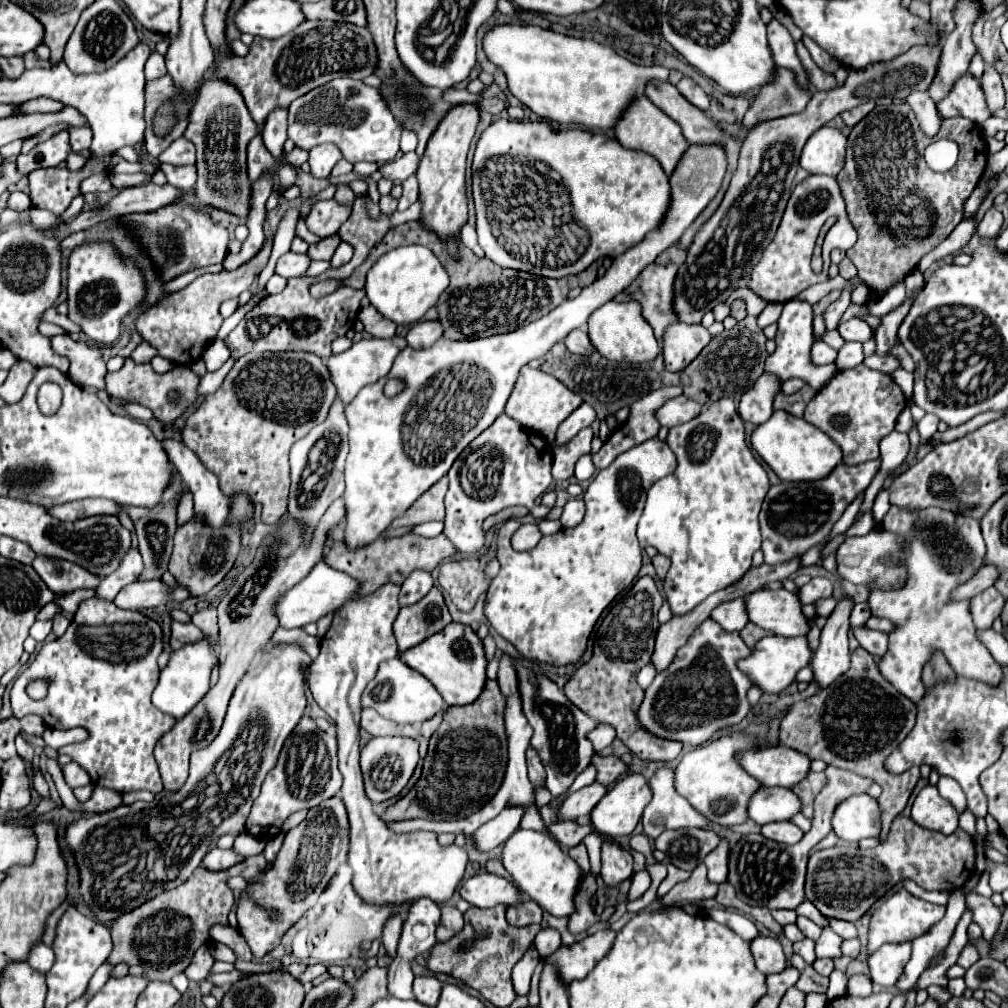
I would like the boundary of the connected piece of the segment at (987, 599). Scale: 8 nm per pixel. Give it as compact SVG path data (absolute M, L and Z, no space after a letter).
M987 588L985 592L971 598L971 614L977 630L989 630L993 622L1001 616L1005 598L997 588Z

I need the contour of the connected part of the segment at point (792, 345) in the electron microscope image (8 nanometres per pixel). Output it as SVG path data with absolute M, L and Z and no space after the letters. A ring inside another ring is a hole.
M801 300L787 302L783 306L783 314L779 318L779 328L777 328L777 336L775 336L777 350L767 358L765 368L767 368L767 372L777 374L781 378L781 382L785 382L787 378L801 378L807 382L807 386L821 390L831 382L831 378L835 378L835 374L839 374L839 368L835 364L829 364L829 366L813 364L813 360L811 360L811 344L813 344L811 322L813 322L813 308L809 302L801 302Z

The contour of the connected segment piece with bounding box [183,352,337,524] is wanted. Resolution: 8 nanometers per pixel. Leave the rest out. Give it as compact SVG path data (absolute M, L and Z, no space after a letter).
M251 352L251 354L243 356L243 358L239 358L239 360L235 362L233 370L227 374L225 382L221 384L221 388L219 388L215 394L207 394L205 402L201 402L199 408L197 408L193 414L189 414L187 426L183 428L183 442L185 442L185 446L189 446L189 448L199 456L199 460L203 462L203 466L205 466L207 470L211 470L211 472L219 478L219 488L221 488L221 492L223 492L225 496L231 496L231 494L235 494L235 492L247 494L253 504L261 504L261 506L263 506L263 512L261 512L263 524L277 524L279 518L281 518L281 516L285 514L285 510L287 510L287 494L289 494L289 480L291 480L291 476L289 476L289 450L291 450L291 446L293 446L299 438L303 438L313 426L317 426L317 424L321 424L321 422L325 420L327 410L329 410L331 402L335 400L335 396L337 396L335 384L331 384L331 374L327 372L327 366L325 366L325 362L323 362L321 356L315 356L315 354L311 354L311 352Z

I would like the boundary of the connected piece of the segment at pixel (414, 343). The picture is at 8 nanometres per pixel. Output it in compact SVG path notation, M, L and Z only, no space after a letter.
M423 320L417 322L409 334L407 334L407 342L411 348L429 348L433 346L439 338L443 336L443 328L439 324L439 320Z

